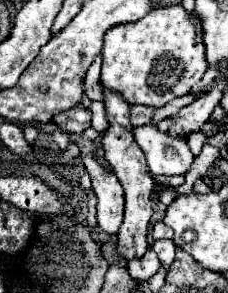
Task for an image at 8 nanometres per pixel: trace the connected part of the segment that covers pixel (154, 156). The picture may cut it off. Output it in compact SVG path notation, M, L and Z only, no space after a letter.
M157 124L133 128L133 134L153 176L185 174L191 168L193 154L183 136L169 136L167 132L161 132Z

